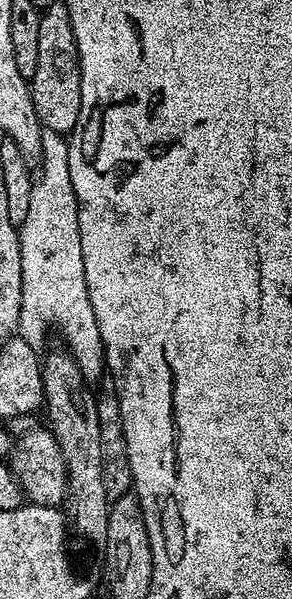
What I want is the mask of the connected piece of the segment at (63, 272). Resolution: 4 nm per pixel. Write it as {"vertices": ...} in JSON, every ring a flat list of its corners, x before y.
{"vertices":[[44,130,41,136,37,177,32,181,29,192,29,213,18,227,21,240,21,316,17,334,30,346,39,348,47,338,47,329,56,326,63,337,62,345,73,356,77,368,81,368,85,380,88,384,95,384,105,374,103,341,101,328,97,328,97,316,93,316,93,304,89,304,89,288,85,284,85,260,81,256,81,228,77,220,79,205,73,192,73,180,69,180,67,143,68,139,64,135,52,130]]}

